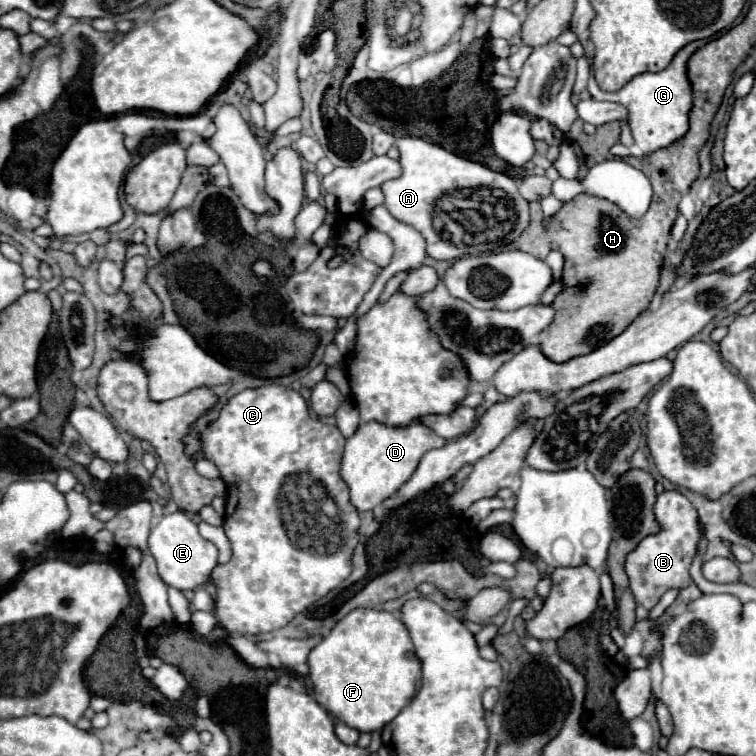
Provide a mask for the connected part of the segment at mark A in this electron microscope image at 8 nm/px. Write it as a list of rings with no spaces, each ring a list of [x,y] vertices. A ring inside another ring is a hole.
[[[400,137],[396,141],[396,147],[400,151],[400,163],[402,163],[402,177],[398,179],[392,179],[392,181],[386,181],[382,185],[382,191],[384,191],[384,207],[402,223],[408,223],[412,225],[414,229],[418,229],[422,233],[422,237],[426,239],[426,253],[438,261],[448,261],[448,259],[458,259],[462,255],[468,255],[468,253],[476,253],[476,251],[488,251],[488,247],[456,247],[452,245],[450,241],[444,241],[440,237],[440,233],[436,233],[436,229],[432,229],[432,213],[434,213],[434,207],[436,207],[436,199],[440,199],[444,193],[450,193],[457,189],[464,188],[500,188],[506,193],[512,193],[512,197],[516,197],[516,203],[518,203],[518,209],[520,209],[520,217],[516,219],[516,233],[510,233],[504,241],[500,243],[512,243],[528,225],[530,225],[530,203],[520,197],[520,191],[518,191],[518,185],[512,177],[504,175],[504,173],[498,173],[498,171],[492,171],[488,169],[486,165],[482,163],[476,163],[476,161],[468,161],[464,157],[458,157],[450,151],[446,151],[444,147],[440,145],[434,145],[434,143],[428,143],[424,139],[416,139],[416,137]]]

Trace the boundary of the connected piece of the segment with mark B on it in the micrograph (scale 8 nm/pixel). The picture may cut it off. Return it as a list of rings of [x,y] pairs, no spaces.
[[[676,489],[664,491],[658,495],[654,513],[662,525],[662,531],[652,537],[642,539],[638,543],[638,547],[626,559],[626,575],[630,577],[630,589],[632,589],[638,605],[644,605],[646,609],[652,609],[668,589],[672,589],[672,587],[684,589],[692,583],[688,569],[694,559],[696,547],[698,547],[698,535],[700,535],[696,509]]]

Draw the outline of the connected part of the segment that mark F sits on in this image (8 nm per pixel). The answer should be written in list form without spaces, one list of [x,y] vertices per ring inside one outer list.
[[[354,609],[308,655],[314,699],[360,733],[380,731],[414,697],[422,669],[406,625],[388,611]]]

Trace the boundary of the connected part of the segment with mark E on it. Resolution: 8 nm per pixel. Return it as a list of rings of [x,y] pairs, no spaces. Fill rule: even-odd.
[[[184,511],[162,515],[162,519],[150,531],[148,551],[156,559],[158,573],[162,577],[162,581],[170,587],[180,589],[180,591],[198,589],[198,587],[206,585],[212,569],[216,567],[216,557],[218,557],[216,545],[212,545],[210,541],[200,537],[198,527]]]

